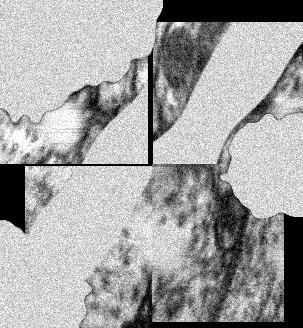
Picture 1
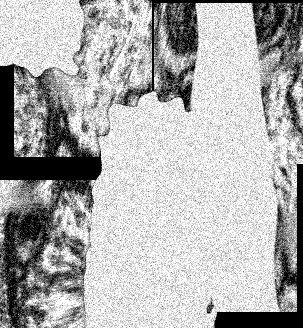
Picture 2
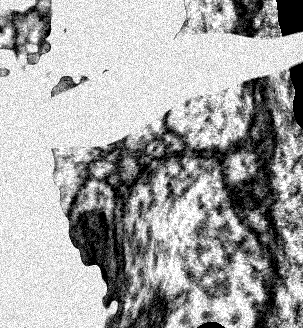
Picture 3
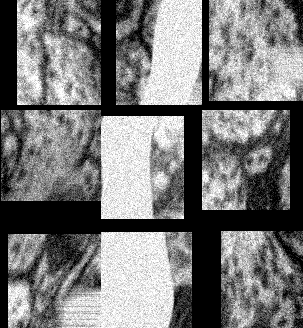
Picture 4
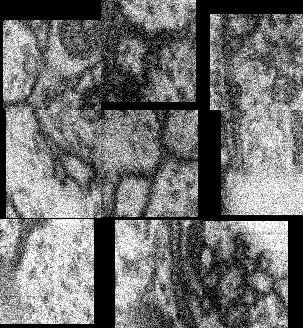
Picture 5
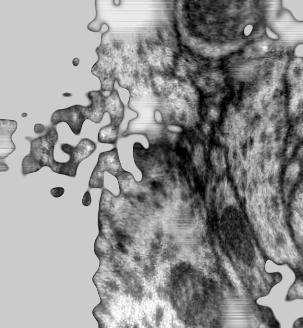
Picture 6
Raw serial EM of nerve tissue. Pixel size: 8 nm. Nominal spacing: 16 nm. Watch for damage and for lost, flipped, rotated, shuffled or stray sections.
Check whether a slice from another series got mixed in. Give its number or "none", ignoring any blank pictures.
none

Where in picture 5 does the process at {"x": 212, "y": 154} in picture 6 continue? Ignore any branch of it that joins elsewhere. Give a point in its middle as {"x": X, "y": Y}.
{"x": 261, "y": 281}

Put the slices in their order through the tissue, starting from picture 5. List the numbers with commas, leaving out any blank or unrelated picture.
5, 3, 2, 1, 6, 4

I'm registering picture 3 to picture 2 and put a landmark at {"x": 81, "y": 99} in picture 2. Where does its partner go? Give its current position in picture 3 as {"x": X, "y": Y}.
{"x": 226, "y": 102}

